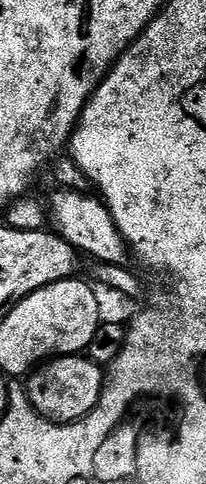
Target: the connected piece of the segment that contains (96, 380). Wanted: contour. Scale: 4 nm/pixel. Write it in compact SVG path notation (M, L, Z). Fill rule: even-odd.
M56 356L27 375L26 389L30 404L46 421L76 422L98 404L105 381L105 371L88 357Z

